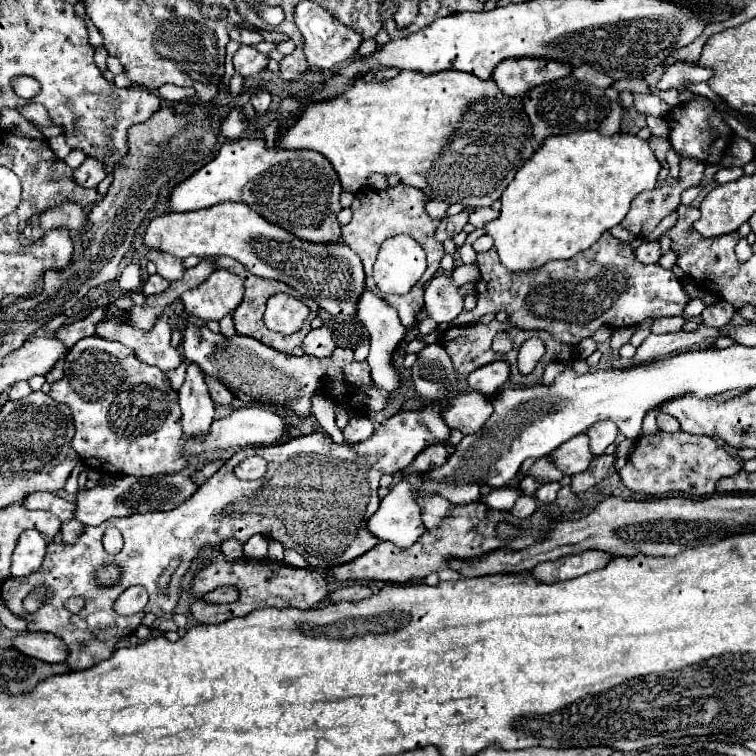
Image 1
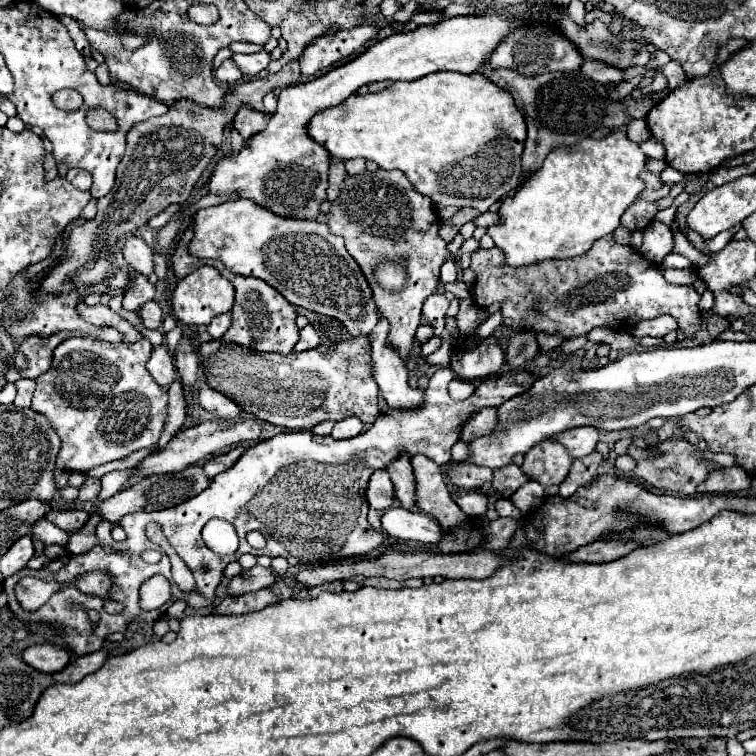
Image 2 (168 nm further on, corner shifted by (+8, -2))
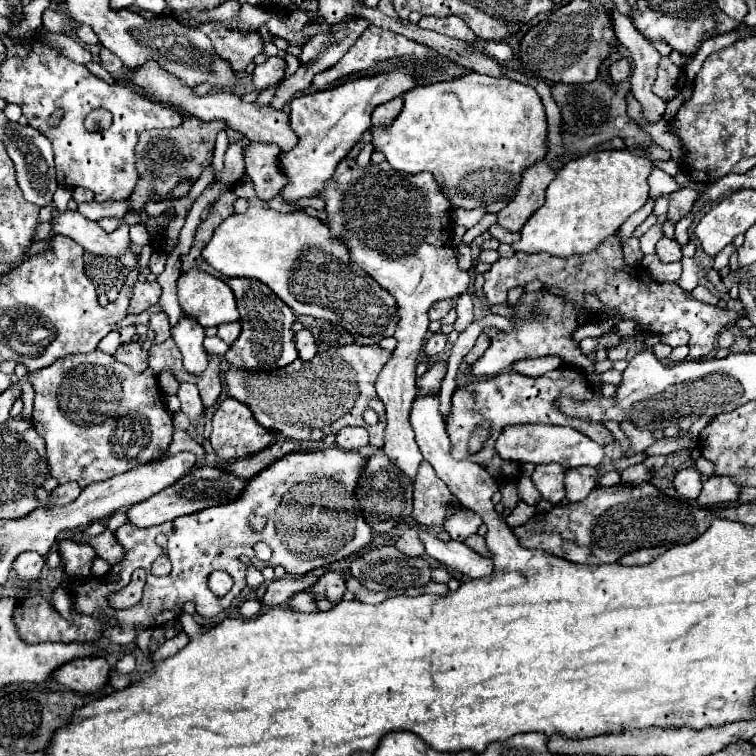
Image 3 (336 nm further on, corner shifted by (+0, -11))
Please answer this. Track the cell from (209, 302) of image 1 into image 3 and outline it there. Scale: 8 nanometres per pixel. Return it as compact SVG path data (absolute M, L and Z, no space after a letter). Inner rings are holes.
M198 267L180 275L178 299L180 307L188 315L196 315L202 327L232 323L240 317L232 289L222 279Z

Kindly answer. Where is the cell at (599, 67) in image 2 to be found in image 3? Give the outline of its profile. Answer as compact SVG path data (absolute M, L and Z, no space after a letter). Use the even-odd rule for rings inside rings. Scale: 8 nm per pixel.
M626 57L618 59L618 61L612 63L612 67L610 67L610 79L612 79L614 83L620 83L620 81L628 79L630 73L632 73L632 71L630 71L630 61L628 61Z

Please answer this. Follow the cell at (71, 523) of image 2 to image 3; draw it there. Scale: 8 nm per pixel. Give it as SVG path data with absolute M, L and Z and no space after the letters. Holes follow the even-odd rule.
M108 529L102 535L98 535L98 537L84 537L80 531L76 531L74 539L92 545L96 549L98 557L108 561L110 565L112 563L120 563L120 559L124 559L124 547L120 547L120 543L116 543L114 533L108 531Z

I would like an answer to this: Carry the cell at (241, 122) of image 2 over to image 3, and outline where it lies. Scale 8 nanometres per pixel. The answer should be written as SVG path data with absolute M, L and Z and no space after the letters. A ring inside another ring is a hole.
M250 143L244 151L246 159L246 175L252 179L256 197L262 201L270 201L280 195L284 183L284 173L280 171L280 149L276 145Z

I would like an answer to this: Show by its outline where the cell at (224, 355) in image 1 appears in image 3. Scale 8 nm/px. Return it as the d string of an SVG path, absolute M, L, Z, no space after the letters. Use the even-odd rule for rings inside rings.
M352 343L352 345L316 353L314 359L310 361L296 359L294 363L276 371L240 371L232 367L226 373L226 385L228 385L228 395L246 403L262 427L282 433L292 441L322 441L326 435L338 433L344 427L364 427L364 429L368 427L370 445L382 447L384 445L384 403L380 403L380 397L374 391L374 383L388 359L390 359L390 353L384 351L380 345L364 347L364 345ZM368 407L380 415L380 421L376 427L366 425L366 421L362 419L362 413Z

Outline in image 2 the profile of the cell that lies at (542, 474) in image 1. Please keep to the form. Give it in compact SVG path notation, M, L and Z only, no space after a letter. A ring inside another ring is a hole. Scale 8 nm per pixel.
M510 464L504 466L500 470L494 470L494 480L492 480L492 488L496 488L500 494L504 494L506 498L510 494L514 494L514 490L518 490L522 484L526 484L530 478L522 472L520 466Z

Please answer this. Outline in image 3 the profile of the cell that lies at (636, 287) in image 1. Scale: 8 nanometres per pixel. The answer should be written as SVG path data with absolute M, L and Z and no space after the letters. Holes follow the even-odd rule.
M612 235L612 239L604 239L604 243L600 243L600 247L596 247L596 251L590 251L588 255L572 255L572 259L556 259L554 255L524 255L522 251L514 253L510 259L498 259L490 271L484 273L484 295L486 299L490 301L490 305L498 305L498 303L504 303L506 301L506 293L516 287L516 285L526 285L528 281L534 281L534 279L540 279L544 281L546 287L554 287L554 285L560 285L564 289L564 297L568 297L570 301L576 303L576 309L578 313L584 311L584 293L594 293L600 297L600 301L604 303L604 307L618 307L618 315L614 317L616 323L624 321L624 319L636 319L640 329L642 331L648 331L648 333L656 333L656 335L662 335L662 333L670 333L674 329L684 329L690 333L690 357L696 361L696 359L702 359L706 357L712 347L714 347L714 341L716 341L716 335L726 329L728 325L736 323L738 319L744 319L748 317L746 309L740 309L740 311L732 311L732 309L720 309L720 307L714 307L714 305L706 305L702 301L696 301L690 297L690 293L682 291L676 283L658 283L654 281L646 271L644 267L636 265L632 267L630 271L634 275L630 275L626 271L626 265L624 263L624 257L622 257L622 249L620 249L620 241L616 235Z

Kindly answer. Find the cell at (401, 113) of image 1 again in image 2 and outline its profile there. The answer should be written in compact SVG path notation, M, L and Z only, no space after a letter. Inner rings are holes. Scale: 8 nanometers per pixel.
M434 72L430 76L424 76L424 78L418 78L418 80L412 80L412 82L394 82L390 88L382 90L382 92L376 92L376 94L352 94L348 96L348 100L344 100L344 104L340 106L332 106L332 108L326 108L318 114L312 116L312 120L308 122L306 126L308 130L308 136L318 142L320 146L324 146L330 156L334 160L354 160L354 158L364 158L364 160L374 160L382 170L402 170L408 180L412 182L412 186L416 188L416 192L428 196L436 208L444 208L444 206L472 206L480 212L486 212L494 202L498 202L502 196L506 196L510 190L514 190L520 182L520 174L522 174L522 164L520 164L520 156L522 156L522 146L524 146L524 140L526 140L526 122L524 122L524 116L520 114L520 110L516 108L512 96L506 92L506 90L500 90L492 80L488 80L486 76L482 74L472 74L472 76L466 76L466 74L460 74L460 72Z

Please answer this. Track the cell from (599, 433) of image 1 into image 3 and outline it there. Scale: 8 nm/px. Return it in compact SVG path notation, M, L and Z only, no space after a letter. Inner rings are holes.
M516 425L506 427L496 441L496 451L502 459L518 461L518 463L560 463L564 469L572 467L598 467L604 457L604 447L582 435L572 427L556 427L556 425Z

